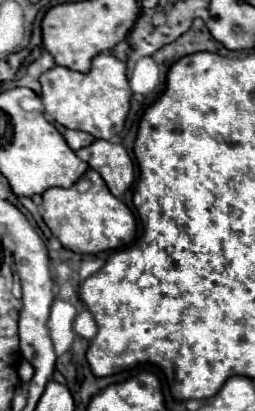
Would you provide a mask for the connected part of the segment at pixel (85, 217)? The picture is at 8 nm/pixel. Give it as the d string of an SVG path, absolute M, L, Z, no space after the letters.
M86 170L72 188L48 188L42 194L42 220L64 248L78 254L98 254L104 250L126 248L136 234L136 220L130 208L110 194L96 170Z

